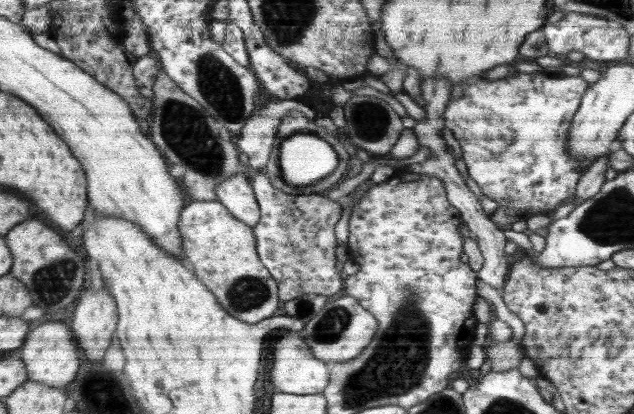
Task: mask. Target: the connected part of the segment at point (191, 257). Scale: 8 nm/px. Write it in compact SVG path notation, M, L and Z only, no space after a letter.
M193 200L180 213L178 230L182 236L182 252L184 259L192 267L192 272L218 299L218 303L236 319L254 324L274 315L278 309L277 281L260 261L256 249L256 237L251 227L235 219L230 211L218 200Z

